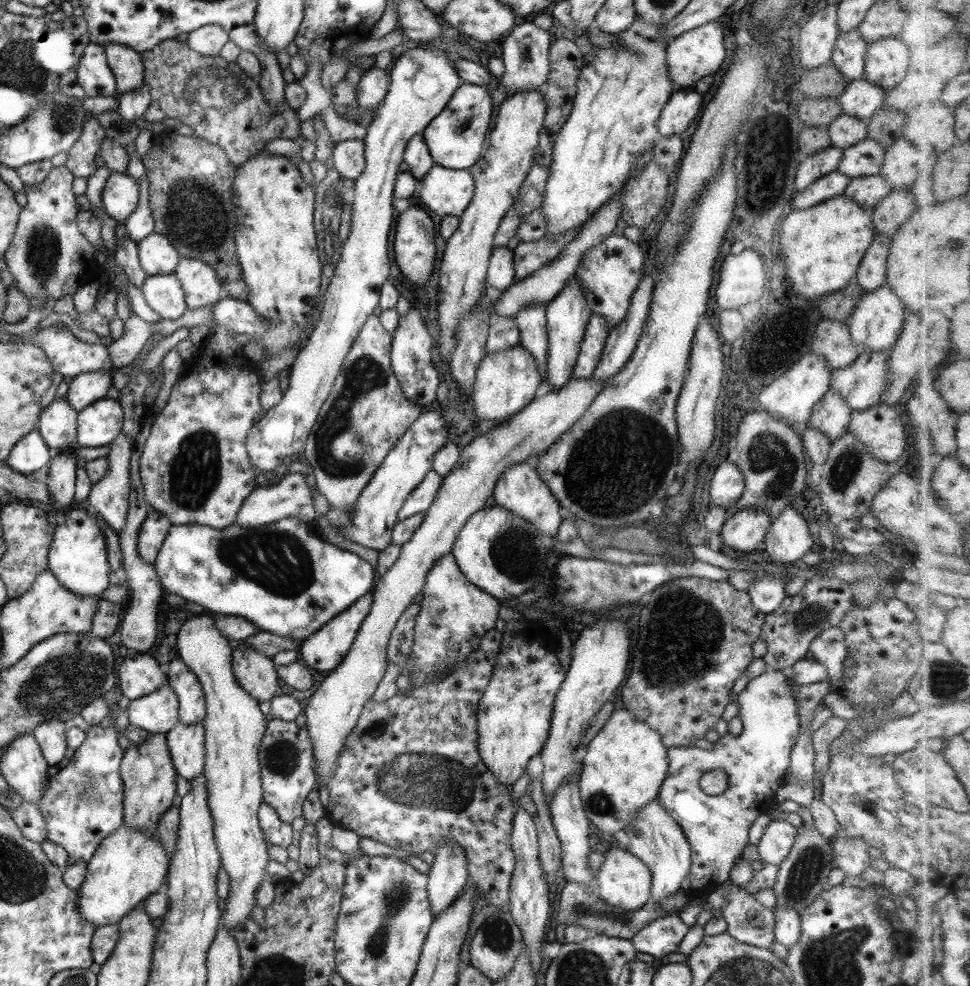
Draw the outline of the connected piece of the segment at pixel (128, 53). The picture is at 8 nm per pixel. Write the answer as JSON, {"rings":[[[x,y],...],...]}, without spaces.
{"rings":[[[119,44],[103,46],[107,66],[116,84],[119,95],[137,90],[143,84],[143,66],[139,53]]]}

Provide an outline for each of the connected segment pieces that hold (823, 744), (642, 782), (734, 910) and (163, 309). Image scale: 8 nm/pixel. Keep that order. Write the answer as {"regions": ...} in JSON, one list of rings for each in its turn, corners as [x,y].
{"regions":[[[[830,716],[825,723],[811,733],[811,747],[813,747],[813,777],[821,779],[826,773],[829,762],[829,745],[837,738],[846,726],[845,720]]],[[[624,708],[611,713],[603,728],[587,744],[581,762],[577,788],[582,807],[588,820],[610,835],[625,829],[633,813],[657,797],[668,769],[666,748],[659,733]]],[[[732,883],[727,889],[727,901],[721,909],[726,934],[739,943],[771,951],[770,944],[774,940],[773,910],[763,908],[741,886]]],[[[173,273],[148,276],[140,291],[145,302],[161,319],[175,320],[186,309],[183,289]]]]}

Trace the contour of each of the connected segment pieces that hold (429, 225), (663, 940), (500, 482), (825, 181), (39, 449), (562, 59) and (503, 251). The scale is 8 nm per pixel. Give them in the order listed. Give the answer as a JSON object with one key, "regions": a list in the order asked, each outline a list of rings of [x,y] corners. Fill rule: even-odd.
{"regions":[[[[410,205],[397,216],[395,226],[393,252],[395,256],[395,264],[399,268],[399,272],[417,286],[423,286],[433,270],[433,262],[435,262],[436,248],[433,240],[435,240],[435,229],[433,222],[429,216],[416,205]]],[[[659,916],[637,932],[631,943],[637,953],[661,959],[666,954],[678,951],[681,940],[690,930],[678,916]]],[[[525,462],[507,468],[497,478],[492,497],[495,504],[535,526],[548,541],[553,540],[558,534],[558,527],[562,519],[561,508],[555,497],[551,495],[551,491],[547,489],[547,485],[539,479],[539,475],[532,465]]],[[[833,170],[829,174],[822,175],[807,188],[796,191],[797,196],[793,198],[793,208],[789,208],[789,210],[804,210],[820,204],[823,200],[829,200],[833,196],[843,194],[849,179],[839,170]]],[[[31,430],[14,444],[12,451],[4,464],[21,475],[30,475],[32,472],[47,467],[53,452],[46,446],[37,430]]],[[[559,38],[557,42],[553,42],[548,54],[549,72],[547,80],[541,88],[541,93],[544,94],[545,116],[543,116],[543,122],[541,122],[537,146],[533,151],[533,162],[545,166],[549,166],[551,162],[553,140],[559,134],[559,130],[561,130],[572,109],[573,97],[577,93],[578,67],[583,65],[584,61],[580,48],[573,44],[571,40],[565,40],[565,38]]],[[[505,245],[492,249],[484,284],[503,291],[514,283],[513,253]]]]}

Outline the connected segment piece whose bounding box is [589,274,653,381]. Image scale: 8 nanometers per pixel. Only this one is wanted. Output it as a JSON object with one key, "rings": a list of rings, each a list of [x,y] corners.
{"rings":[[[643,274],[635,291],[631,293],[631,303],[627,307],[625,319],[608,331],[607,342],[603,345],[599,362],[589,379],[608,380],[629,360],[643,330],[644,320],[647,318],[651,292],[653,292],[653,276]]]}

